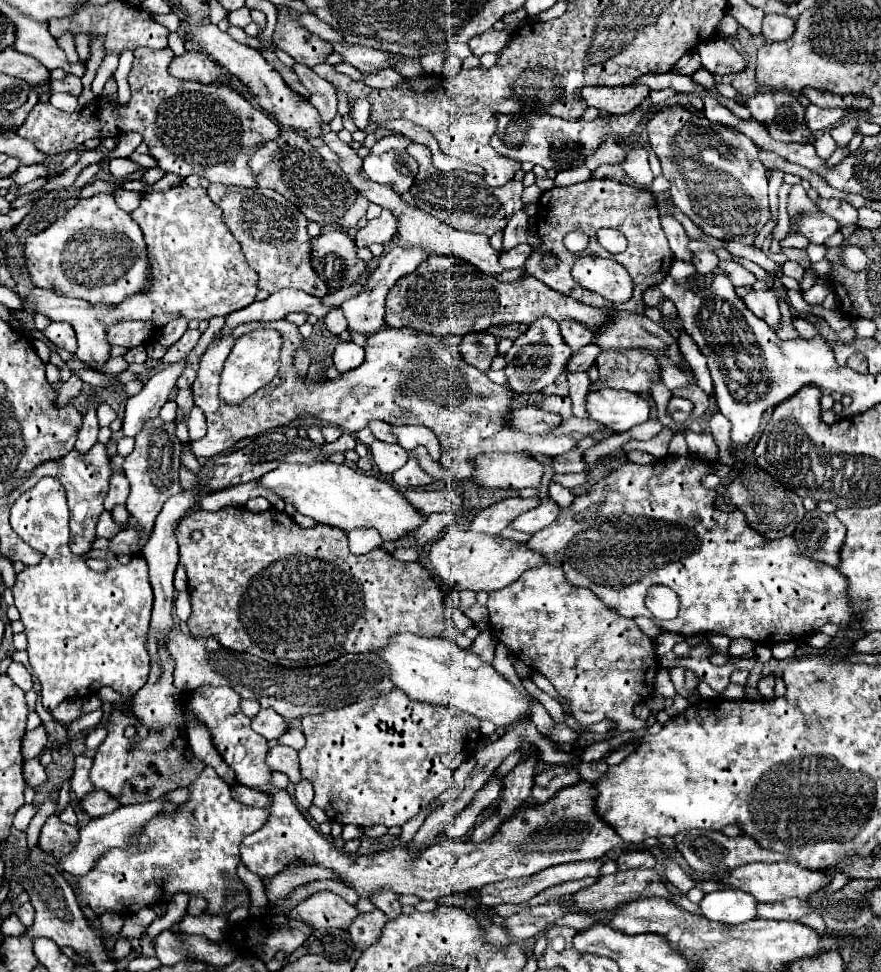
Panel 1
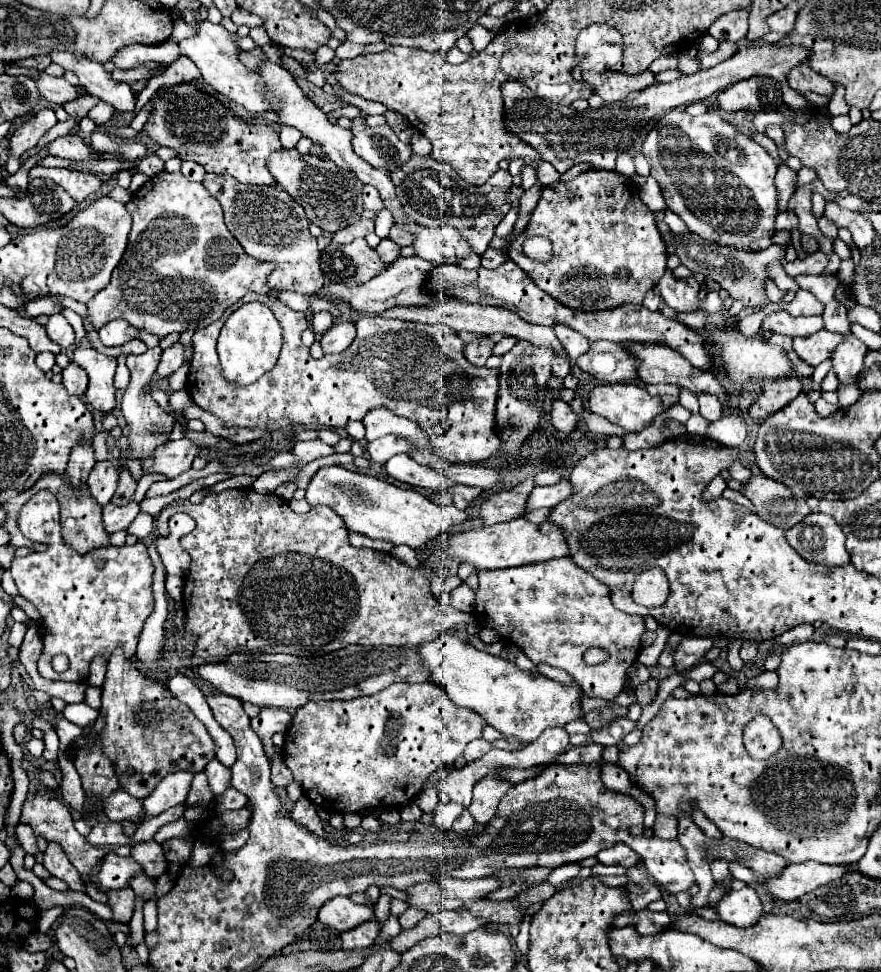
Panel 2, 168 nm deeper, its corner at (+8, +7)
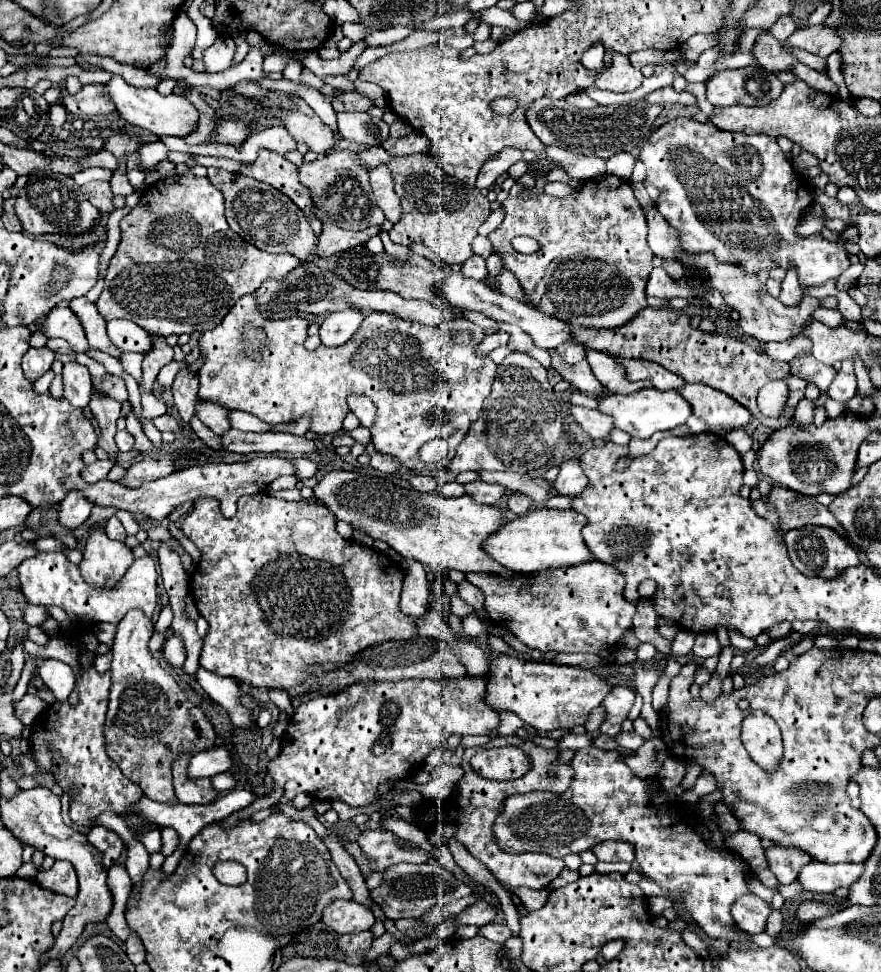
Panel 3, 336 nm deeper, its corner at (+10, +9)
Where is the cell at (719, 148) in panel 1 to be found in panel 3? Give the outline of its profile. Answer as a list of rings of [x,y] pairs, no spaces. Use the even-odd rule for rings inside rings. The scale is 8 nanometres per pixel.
[[[675,119],[661,125],[641,149],[641,157],[647,169],[647,181],[659,189],[657,209],[677,231],[681,247],[689,255],[711,253],[721,263],[739,265],[745,273],[757,275],[759,271],[771,271],[775,267],[795,269],[801,287],[815,287],[829,279],[837,279],[849,265],[849,253],[843,245],[831,243],[821,235],[799,237],[795,227],[801,223],[805,211],[813,203],[813,197],[791,167],[791,161],[769,135],[729,135],[717,131],[713,123],[699,123],[695,119]]]

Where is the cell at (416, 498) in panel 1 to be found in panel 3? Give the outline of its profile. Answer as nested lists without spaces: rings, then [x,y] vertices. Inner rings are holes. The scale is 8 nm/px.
[[[473,481],[469,485],[465,485],[465,493],[473,495],[477,501],[481,503],[489,503],[495,505],[501,501],[501,497],[505,495],[505,487],[501,485],[491,485],[491,483],[483,483],[483,481]]]

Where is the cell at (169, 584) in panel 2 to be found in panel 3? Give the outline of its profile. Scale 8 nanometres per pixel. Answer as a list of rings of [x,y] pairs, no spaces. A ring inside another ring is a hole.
[[[165,605],[165,607],[161,609],[161,613],[159,613],[157,623],[155,623],[155,631],[159,631],[159,633],[169,631],[169,627],[171,627],[171,617],[173,617],[171,607],[169,607],[169,605]]]

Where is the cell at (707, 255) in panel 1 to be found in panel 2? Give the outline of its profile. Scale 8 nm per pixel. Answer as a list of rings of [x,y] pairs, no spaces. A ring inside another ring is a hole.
[[[687,233],[681,237],[681,243],[677,245],[675,251],[681,259],[681,263],[685,267],[689,267],[691,273],[703,273],[705,277],[715,279],[723,289],[729,291],[729,295],[733,299],[743,301],[747,307],[761,307],[759,303],[765,303],[765,291],[763,291],[763,281],[767,277],[765,265],[769,261],[777,261],[783,257],[785,249],[781,245],[769,245],[767,249],[759,251],[759,253],[745,253],[745,251],[737,251],[725,245],[715,245],[715,241],[705,241],[693,233]]]

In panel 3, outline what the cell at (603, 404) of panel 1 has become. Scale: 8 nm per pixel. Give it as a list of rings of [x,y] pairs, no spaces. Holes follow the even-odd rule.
[[[655,387],[639,389],[629,395],[609,395],[605,399],[599,399],[599,411],[615,417],[615,427],[629,433],[631,437],[649,439],[657,431],[675,429],[677,425],[683,425],[691,415],[691,405],[675,391],[657,391]]]

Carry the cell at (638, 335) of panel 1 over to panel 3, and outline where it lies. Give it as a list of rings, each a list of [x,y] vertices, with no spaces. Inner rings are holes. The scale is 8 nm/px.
[[[687,383],[679,391],[693,407],[693,413],[705,419],[711,433],[719,429],[739,429],[751,421],[751,413],[741,407],[729,395],[721,395],[721,391],[713,391],[701,383]]]

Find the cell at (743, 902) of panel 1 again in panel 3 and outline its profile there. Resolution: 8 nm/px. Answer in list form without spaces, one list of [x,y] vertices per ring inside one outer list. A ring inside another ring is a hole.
[[[743,895],[737,899],[737,905],[733,905],[733,919],[737,919],[737,927],[741,927],[745,933],[763,933],[769,917],[769,903],[759,899],[757,895]]]

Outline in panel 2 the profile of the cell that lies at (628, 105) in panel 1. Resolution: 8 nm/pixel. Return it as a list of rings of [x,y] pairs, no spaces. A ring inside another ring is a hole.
[[[611,69],[579,71],[579,73],[575,73],[575,79],[591,85],[595,95],[603,97],[605,103],[621,101],[629,93],[641,91],[647,85],[655,83],[655,75],[651,71],[643,71],[643,73],[637,73],[637,75],[625,75],[625,73],[617,73],[617,71],[611,71]]]

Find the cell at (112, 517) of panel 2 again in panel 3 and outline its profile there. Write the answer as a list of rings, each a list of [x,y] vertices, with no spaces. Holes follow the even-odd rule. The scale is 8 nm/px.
[[[111,517],[107,521],[105,533],[107,533],[109,539],[117,539],[117,541],[125,541],[127,539],[127,533],[125,533],[125,529],[123,529],[123,525],[121,525],[121,521],[117,517]]]

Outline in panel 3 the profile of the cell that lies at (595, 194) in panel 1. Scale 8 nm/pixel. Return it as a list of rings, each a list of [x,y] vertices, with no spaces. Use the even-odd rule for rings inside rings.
[[[601,175],[583,185],[573,197],[551,197],[541,195],[541,199],[507,197],[501,207],[505,209],[505,221],[489,235],[493,253],[503,261],[503,269],[511,271],[519,281],[525,299],[537,311],[585,327],[585,329],[617,329],[637,317],[645,307],[645,279],[653,269],[647,245],[647,223],[639,201],[627,181],[615,175]],[[527,235],[541,243],[539,253],[521,255],[513,249],[511,237]]]

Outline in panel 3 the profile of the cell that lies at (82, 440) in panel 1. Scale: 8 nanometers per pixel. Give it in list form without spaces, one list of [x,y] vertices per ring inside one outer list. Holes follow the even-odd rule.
[[[69,491],[63,503],[59,503],[59,523],[63,527],[69,527],[69,531],[75,531],[87,521],[91,509],[93,505],[85,501],[79,491]]]

